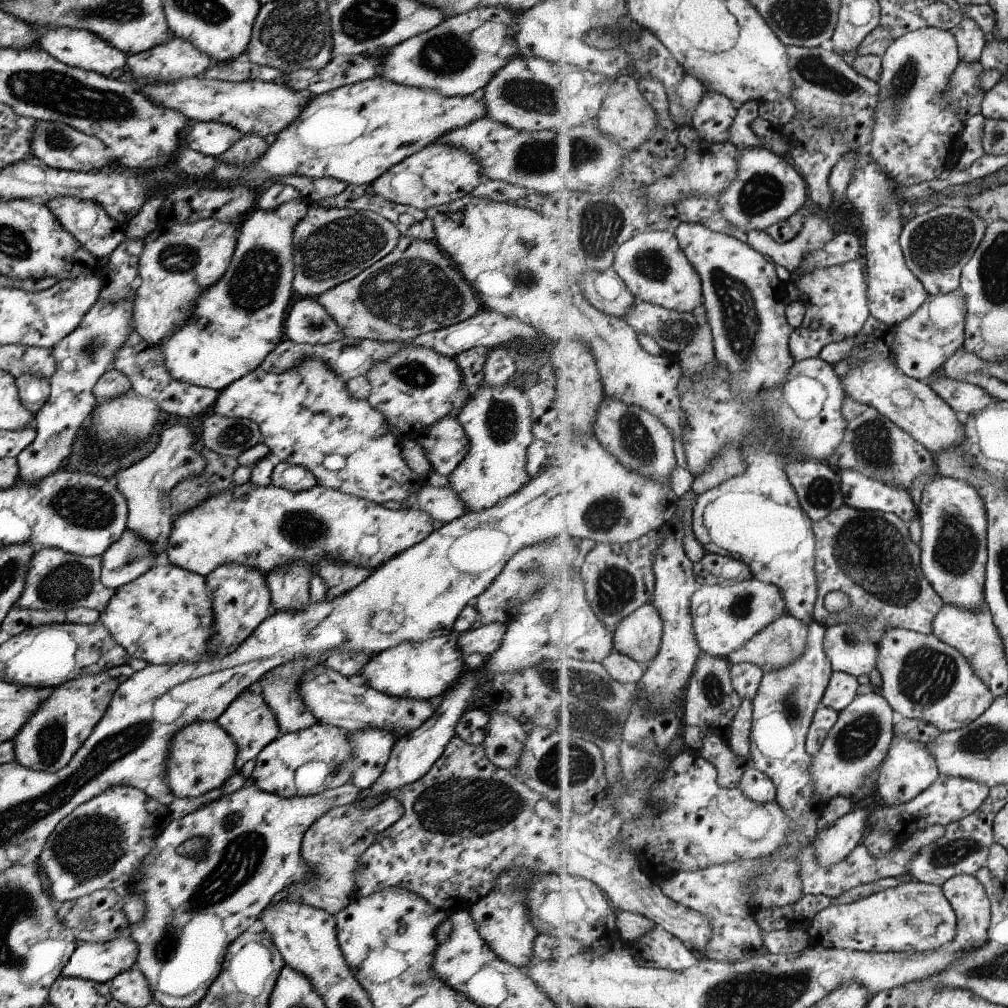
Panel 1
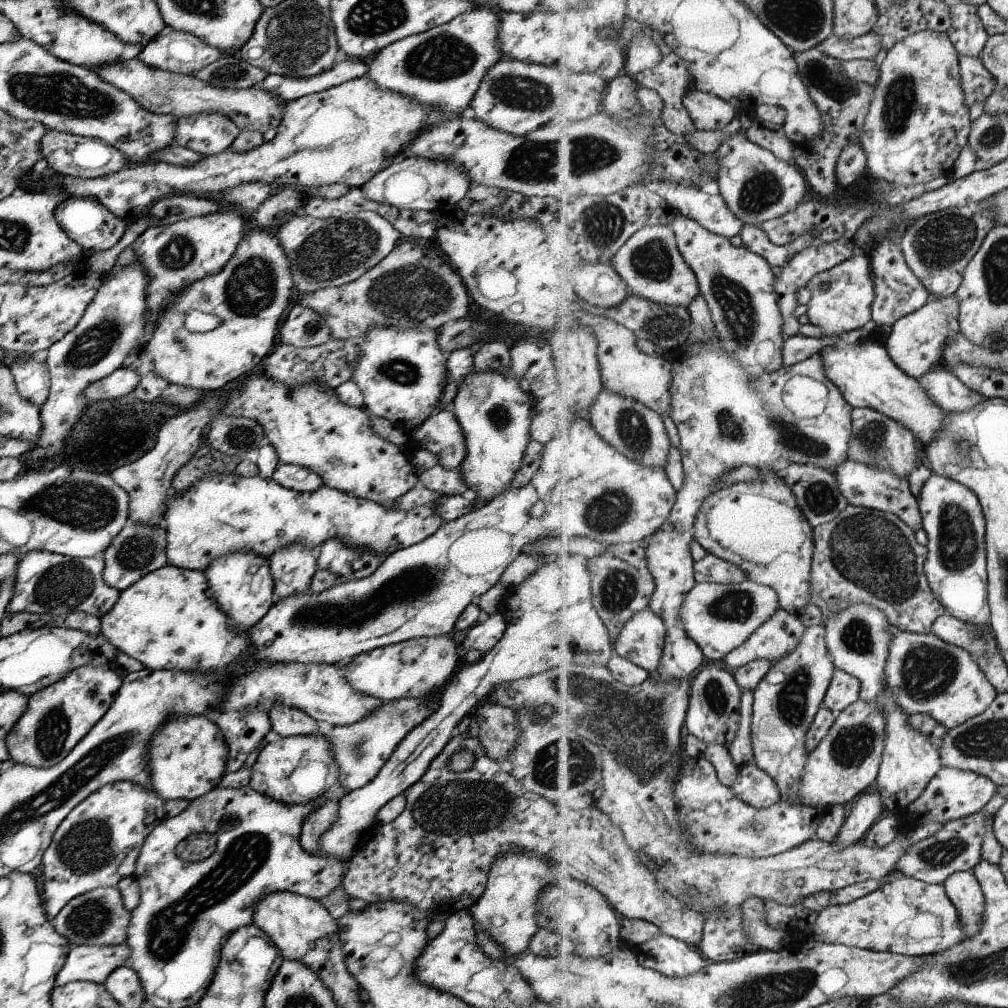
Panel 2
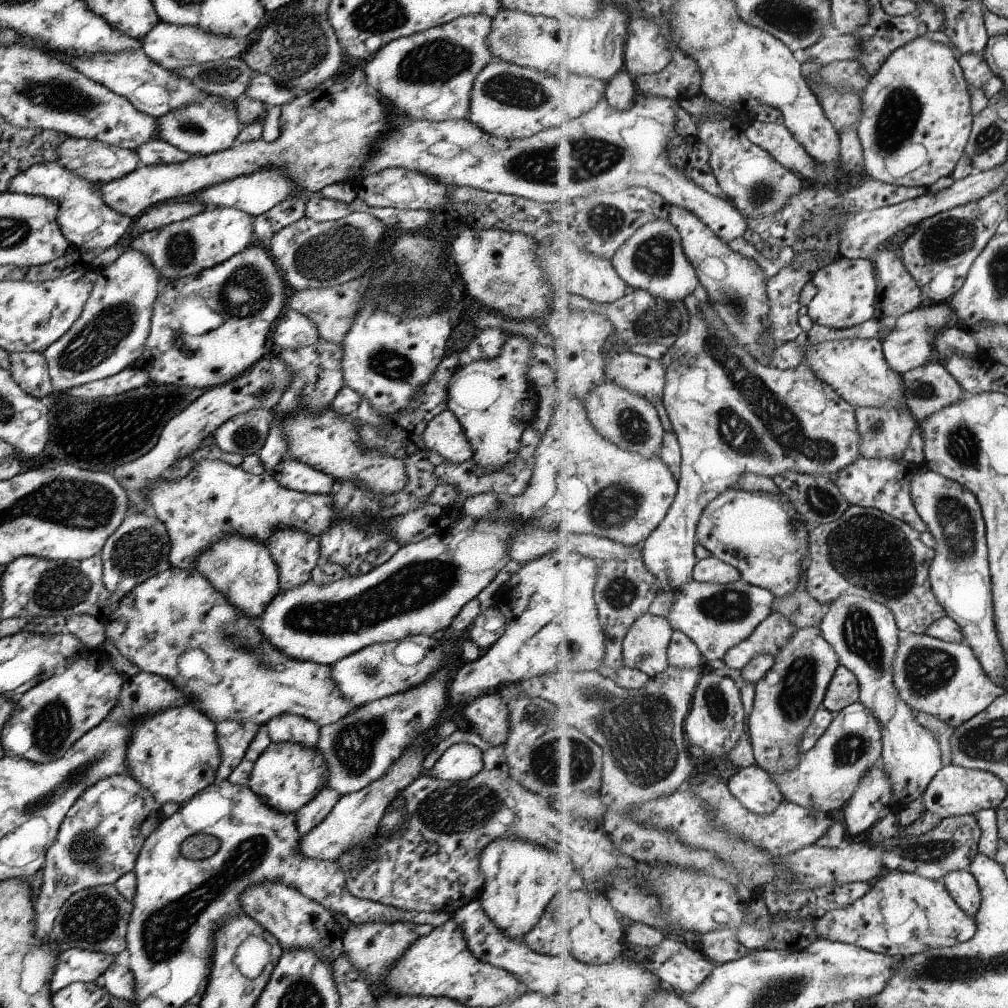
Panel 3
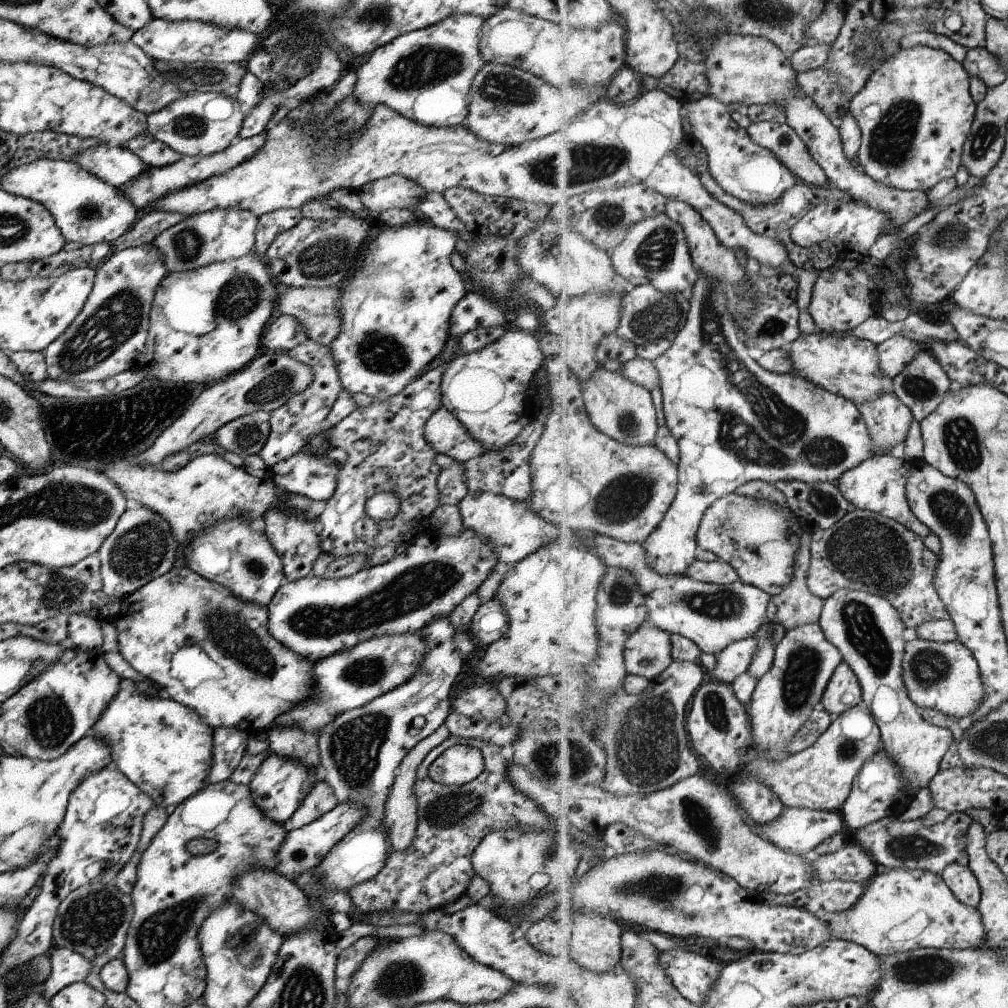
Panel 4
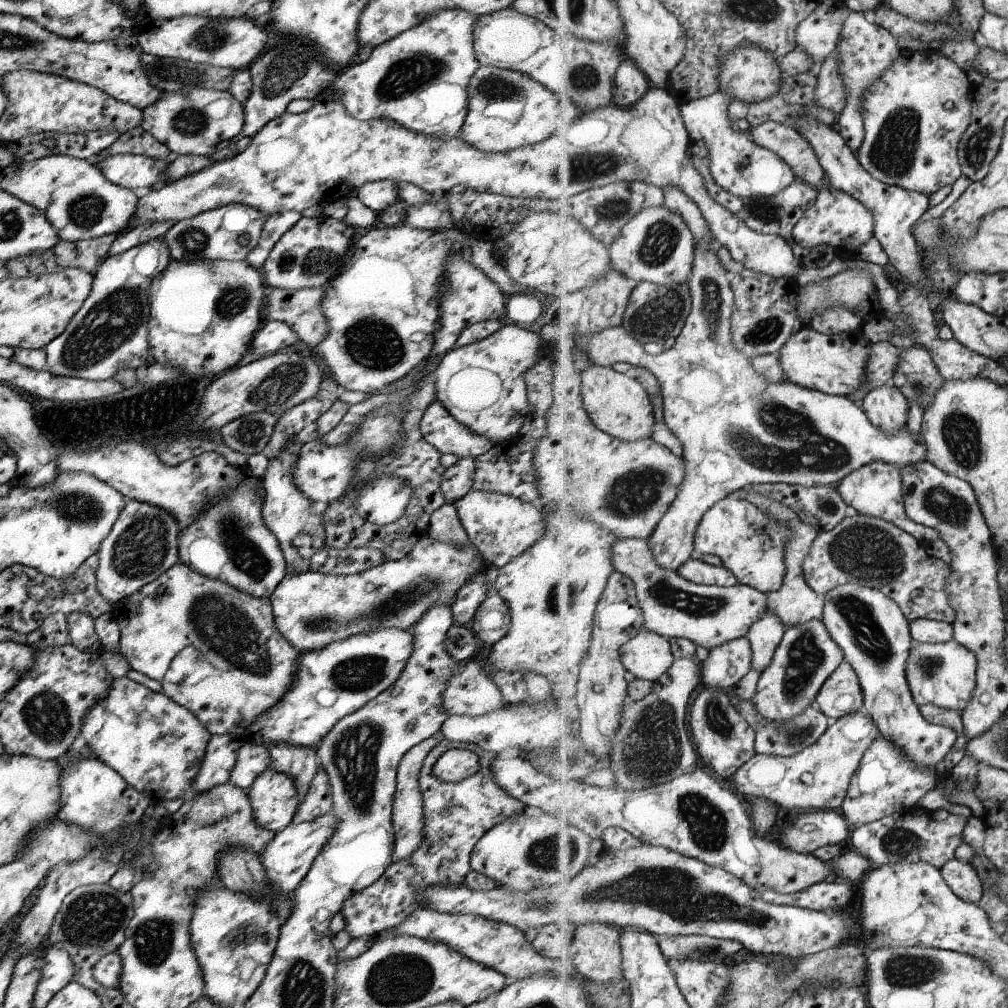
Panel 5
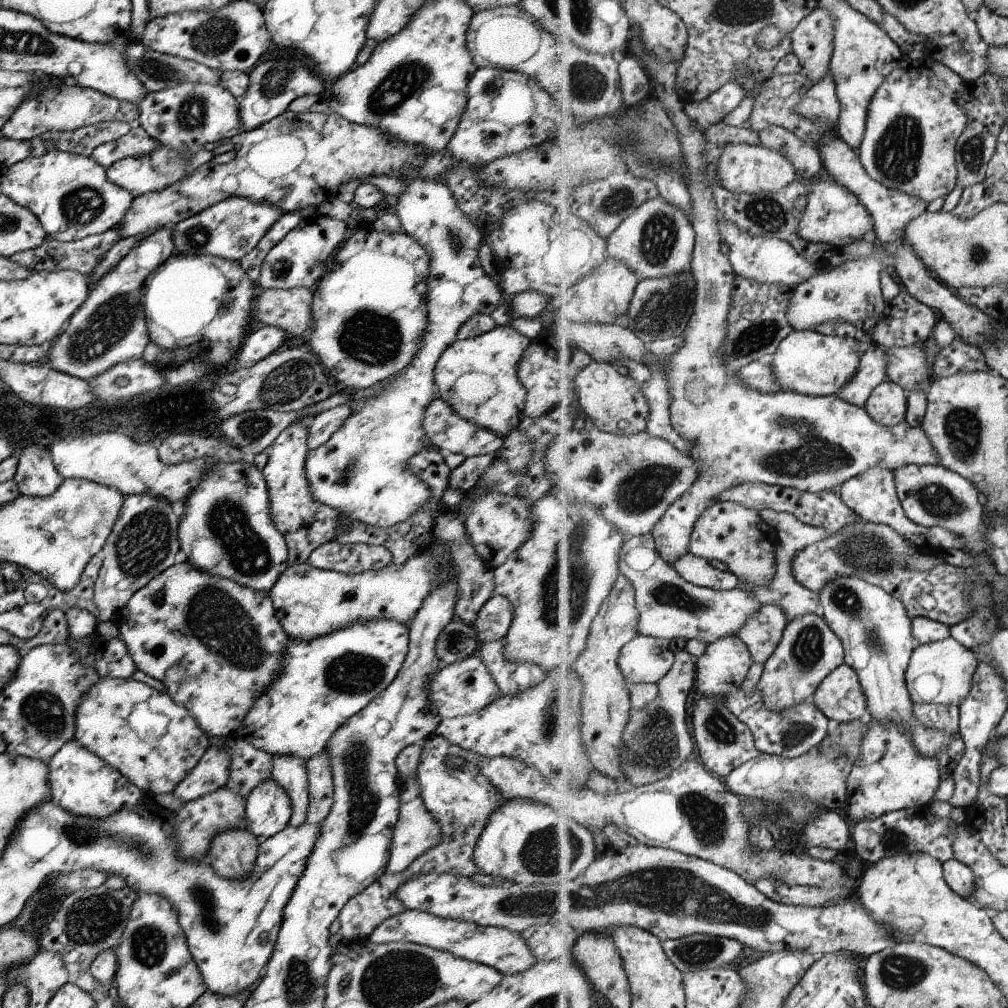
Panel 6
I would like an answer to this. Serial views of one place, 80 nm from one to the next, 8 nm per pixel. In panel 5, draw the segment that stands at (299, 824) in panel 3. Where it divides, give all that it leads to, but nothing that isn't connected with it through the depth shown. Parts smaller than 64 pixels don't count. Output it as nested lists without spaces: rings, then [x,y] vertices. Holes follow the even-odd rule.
[[[320,766],[316,775],[311,779],[308,789],[297,805],[296,811],[292,816],[291,823],[302,823],[323,816],[332,810],[332,796],[328,778]]]

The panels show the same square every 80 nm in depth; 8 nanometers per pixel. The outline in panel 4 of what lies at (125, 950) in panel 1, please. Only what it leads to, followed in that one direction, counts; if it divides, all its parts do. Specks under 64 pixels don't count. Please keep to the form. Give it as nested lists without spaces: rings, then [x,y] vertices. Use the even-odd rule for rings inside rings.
[[[50,949],[50,969],[42,982],[42,995],[49,1000],[69,983],[83,981],[92,969],[92,962],[69,949]]]

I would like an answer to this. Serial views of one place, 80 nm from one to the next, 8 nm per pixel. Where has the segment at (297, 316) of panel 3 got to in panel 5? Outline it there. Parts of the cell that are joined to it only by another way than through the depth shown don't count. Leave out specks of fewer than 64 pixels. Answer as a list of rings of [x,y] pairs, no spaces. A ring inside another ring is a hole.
[[[267,321],[261,330],[254,332],[247,357],[255,359],[276,351],[295,349],[299,339],[295,331],[284,322]]]

